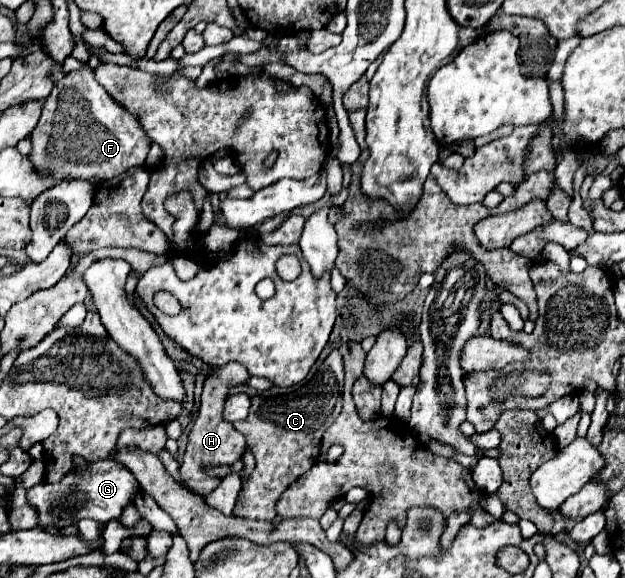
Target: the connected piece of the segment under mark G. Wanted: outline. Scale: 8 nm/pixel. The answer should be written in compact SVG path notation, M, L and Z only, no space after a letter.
M106 458L88 462L86 468L78 466L72 468L60 482L56 484L36 484L30 490L26 490L28 504L38 514L38 528L66 528L72 524L78 524L82 518L96 520L100 524L114 520L122 514L122 510L130 504L130 498L138 490L138 482L132 476L132 472L122 466L120 462Z

